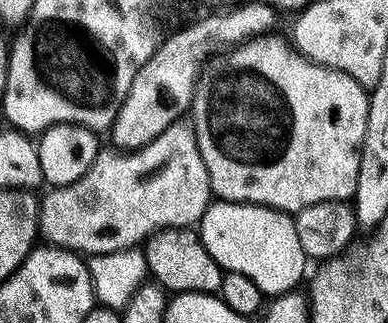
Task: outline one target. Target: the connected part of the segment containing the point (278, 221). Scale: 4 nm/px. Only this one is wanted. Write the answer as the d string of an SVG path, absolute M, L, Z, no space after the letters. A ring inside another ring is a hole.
M212 201L208 203L205 213L199 219L197 224L199 239L205 245L205 249L209 249L209 257L213 257L213 261L217 261L217 265L223 268L224 272L232 271L233 273L245 273L245 277L249 277L249 281L253 281L253 285L257 285L257 289L263 291L264 296L274 297L285 294L287 291L294 291L300 286L298 284L303 279L303 270L309 266L307 254L301 249L301 237L297 237L297 229L295 228L295 220L286 211L275 211L271 207L257 207L253 203L228 203L226 201Z

